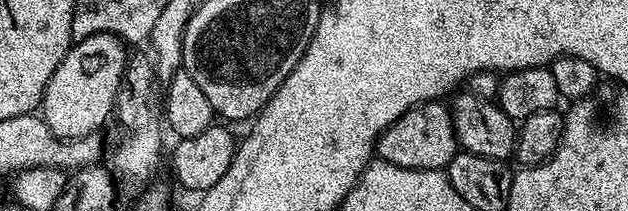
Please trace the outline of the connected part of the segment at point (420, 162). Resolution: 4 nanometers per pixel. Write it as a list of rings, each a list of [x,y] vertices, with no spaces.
[[[445,102],[421,103],[408,109],[376,144],[376,155],[381,162],[391,163],[404,169],[432,169],[440,171],[449,168],[450,162],[458,154],[458,138],[454,132],[454,116]]]

